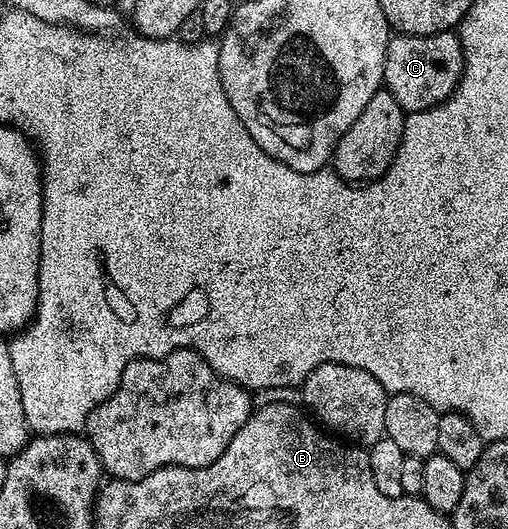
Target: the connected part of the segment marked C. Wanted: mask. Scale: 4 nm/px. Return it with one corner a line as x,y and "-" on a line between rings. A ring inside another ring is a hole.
444,31
434,35
394,34
385,54
384,90
399,101
405,112
426,111
439,105
457,88
465,72
465,50
461,47
460,34

